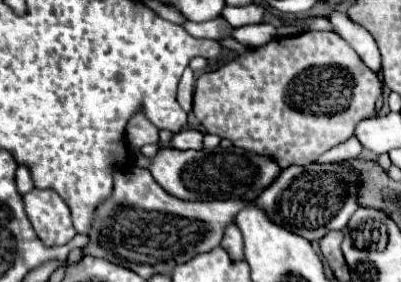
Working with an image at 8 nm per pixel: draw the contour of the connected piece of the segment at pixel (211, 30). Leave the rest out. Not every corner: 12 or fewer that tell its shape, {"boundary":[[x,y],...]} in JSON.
{"boundary":[[226,19],[194,23],[184,21],[182,27],[192,37],[224,39],[232,27]]}

